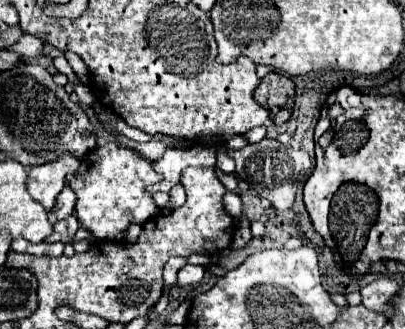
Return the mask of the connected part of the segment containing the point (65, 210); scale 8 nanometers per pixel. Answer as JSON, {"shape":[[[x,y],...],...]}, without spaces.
{"shape":[[[66,185],[66,187],[60,191],[60,195],[56,197],[56,205],[54,205],[52,213],[56,215],[56,219],[66,219],[68,215],[74,213],[74,205],[76,205],[76,195],[74,195],[74,191]]]}

